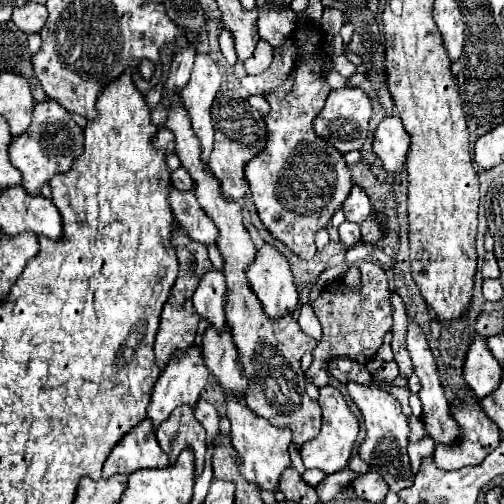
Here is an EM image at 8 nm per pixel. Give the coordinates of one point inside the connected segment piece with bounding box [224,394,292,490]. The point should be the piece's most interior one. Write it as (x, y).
(263, 449)

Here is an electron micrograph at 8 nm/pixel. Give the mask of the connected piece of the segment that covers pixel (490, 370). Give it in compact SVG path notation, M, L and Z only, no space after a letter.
M474 336L466 360L464 360L464 380L472 388L472 392L478 398L488 396L488 392L494 392L500 384L500 362L488 352L488 346L484 344L482 336Z

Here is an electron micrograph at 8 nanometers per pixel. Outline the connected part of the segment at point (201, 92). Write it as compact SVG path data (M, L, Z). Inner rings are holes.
M196 54L196 62L194 62L194 68L192 68L190 82L180 92L184 108L186 108L186 112L192 120L192 128L194 128L196 136L202 142L202 160L204 162L208 160L208 152L212 150L212 140L214 140L214 128L212 128L212 120L210 120L210 106L212 106L212 102L214 102L214 98L220 90L220 80L222 80L220 70L214 64L214 60L208 54Z

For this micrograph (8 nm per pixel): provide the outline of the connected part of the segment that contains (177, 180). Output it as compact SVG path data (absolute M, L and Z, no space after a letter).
M182 166L172 172L172 184L180 192L190 192L192 190L192 178L190 178L190 174Z

